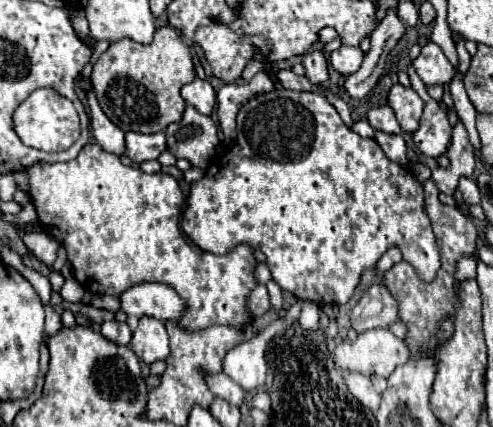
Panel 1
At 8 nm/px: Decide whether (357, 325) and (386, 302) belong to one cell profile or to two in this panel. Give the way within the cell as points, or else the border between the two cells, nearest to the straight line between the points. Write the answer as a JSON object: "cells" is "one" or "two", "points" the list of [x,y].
{"cells":"one","points":[[386,313]]}

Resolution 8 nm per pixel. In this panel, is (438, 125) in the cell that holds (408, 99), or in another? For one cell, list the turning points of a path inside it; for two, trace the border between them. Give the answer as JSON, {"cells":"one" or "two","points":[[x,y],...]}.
{"cells":"two","points":[[412,87],[424,102],[420,126],[413,134]]}

